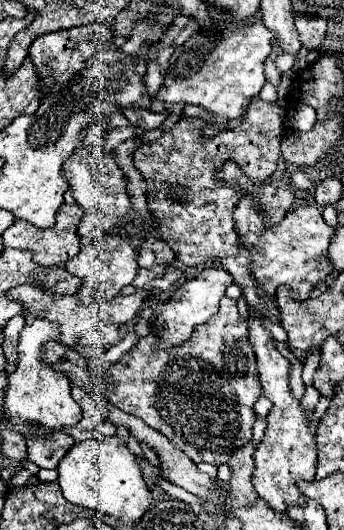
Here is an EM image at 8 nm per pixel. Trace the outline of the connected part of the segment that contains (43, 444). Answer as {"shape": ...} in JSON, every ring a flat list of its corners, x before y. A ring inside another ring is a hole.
{"shape":[[27,427,27,431,23,431,23,437,27,441,29,459,37,467,55,469,57,463,65,457,65,453,69,451,69,447,75,441,73,441,73,437,69,437,63,431,55,431,55,435,51,435,51,439,43,439,41,435,43,435,43,431,39,431,39,427]]}

